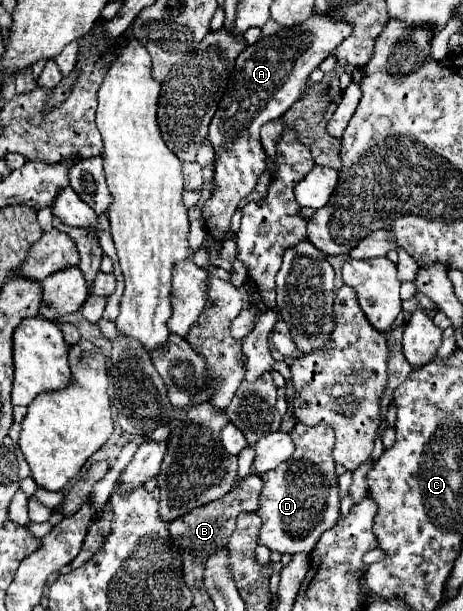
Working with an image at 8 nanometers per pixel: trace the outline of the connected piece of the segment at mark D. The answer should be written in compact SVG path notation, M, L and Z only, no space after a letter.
M298 422L290 432L296 450L290 460L262 476L264 490L258 516L264 520L258 542L280 554L312 552L322 532L330 530L338 520L340 496L338 476L334 472L334 430L328 424L306 426Z

